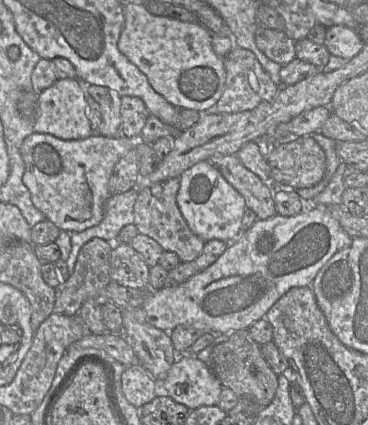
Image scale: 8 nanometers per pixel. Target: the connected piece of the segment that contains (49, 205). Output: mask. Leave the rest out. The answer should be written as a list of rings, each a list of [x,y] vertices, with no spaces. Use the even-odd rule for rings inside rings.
[[[35,131],[20,147],[25,165],[22,181],[34,206],[47,220],[62,231],[82,232],[102,221],[104,205],[111,196],[108,181],[112,171],[120,158],[141,143],[145,143],[141,134],[111,138],[93,133],[81,140],[61,140]]]

